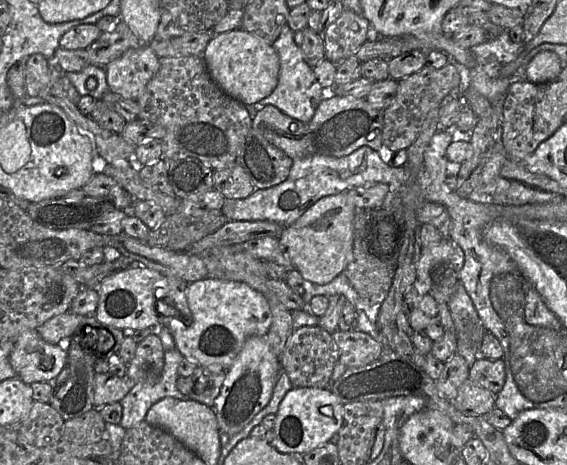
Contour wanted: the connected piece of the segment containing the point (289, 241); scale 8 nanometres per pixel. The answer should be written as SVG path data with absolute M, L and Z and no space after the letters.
M339 193L322 197L294 223L284 227L279 242L304 280L324 285L344 272L353 258L355 215L355 205L345 193Z

